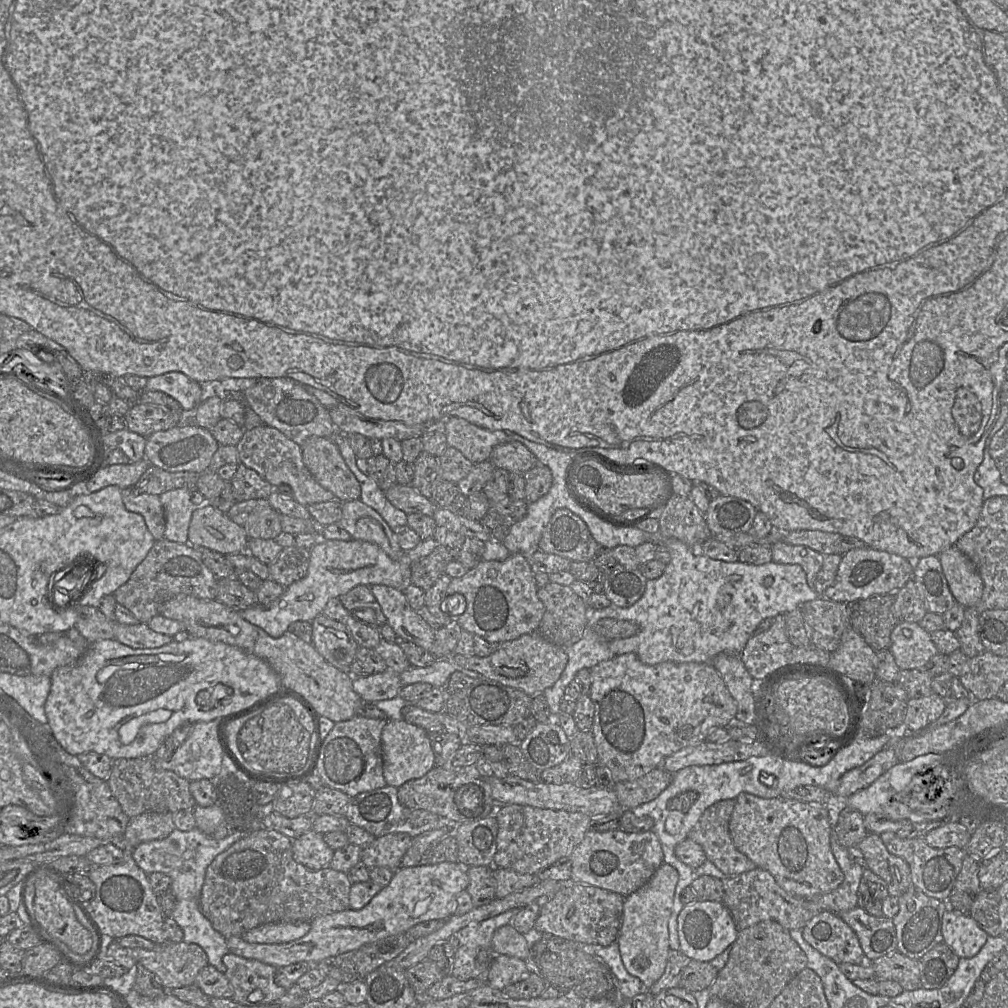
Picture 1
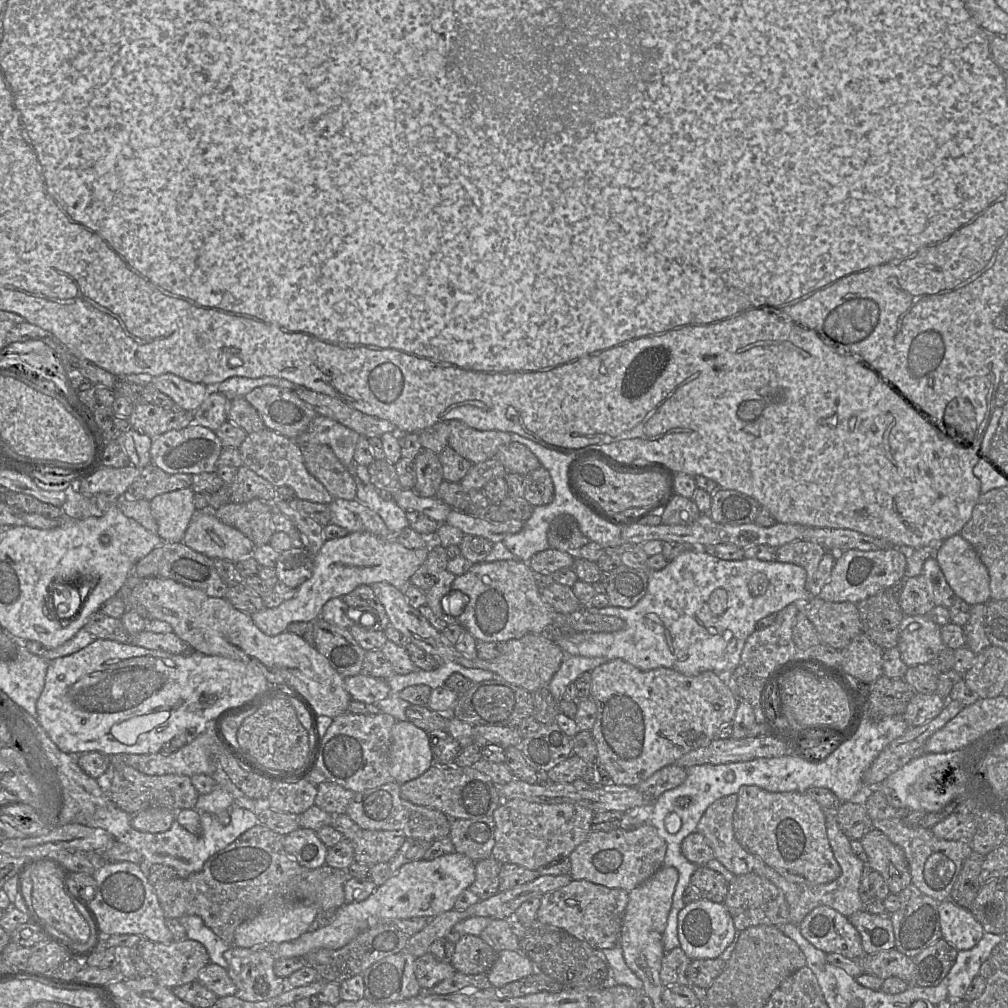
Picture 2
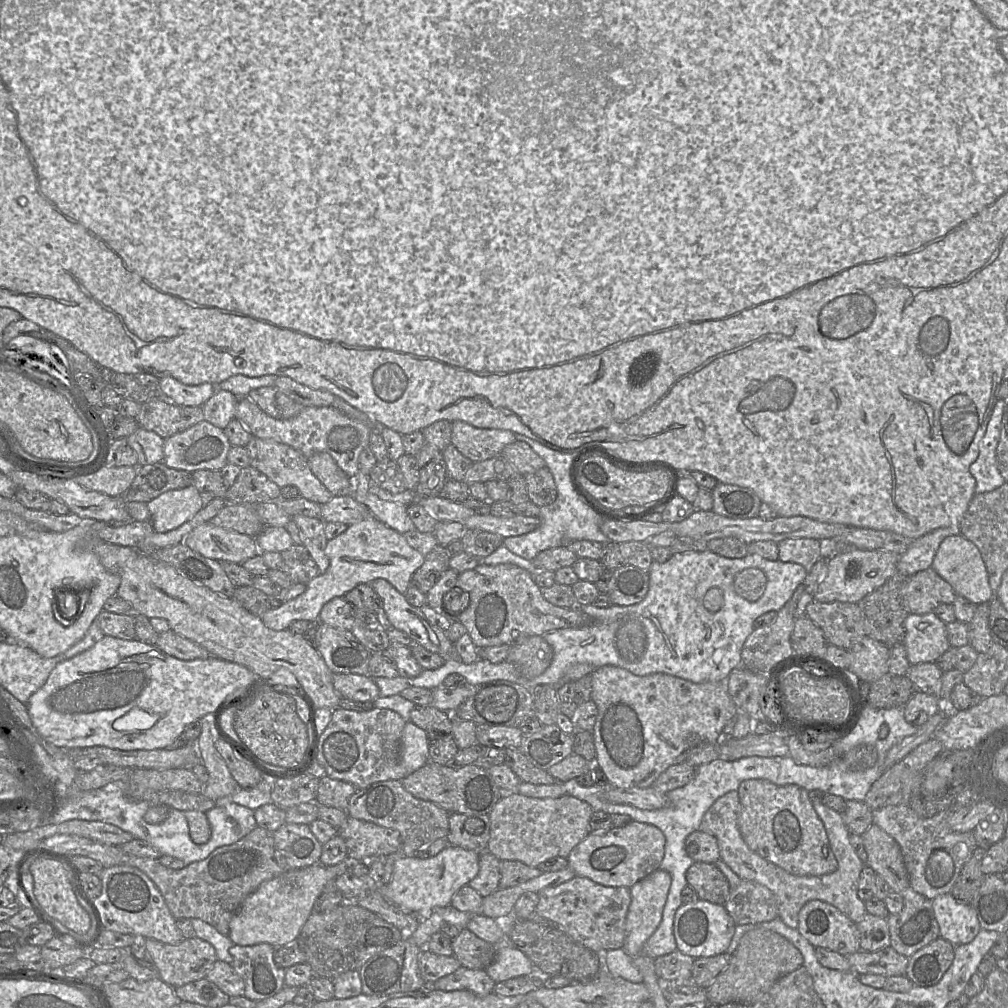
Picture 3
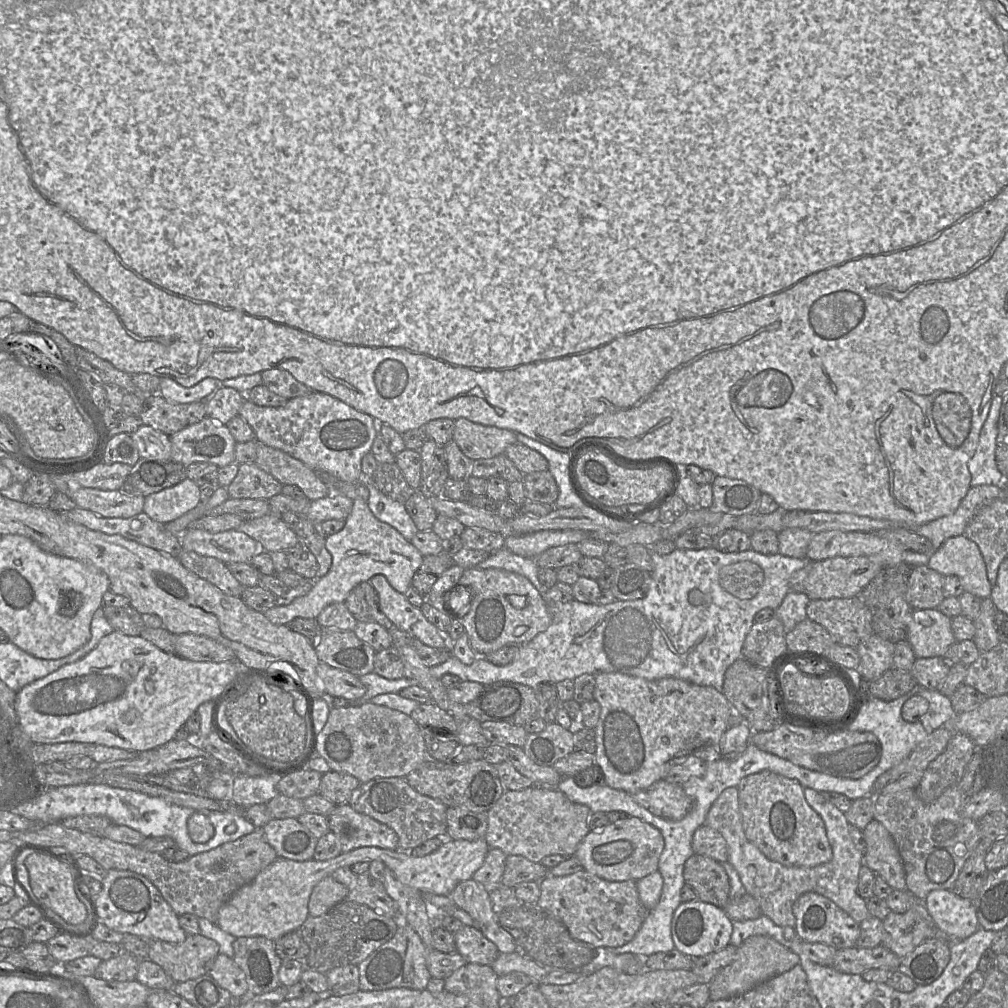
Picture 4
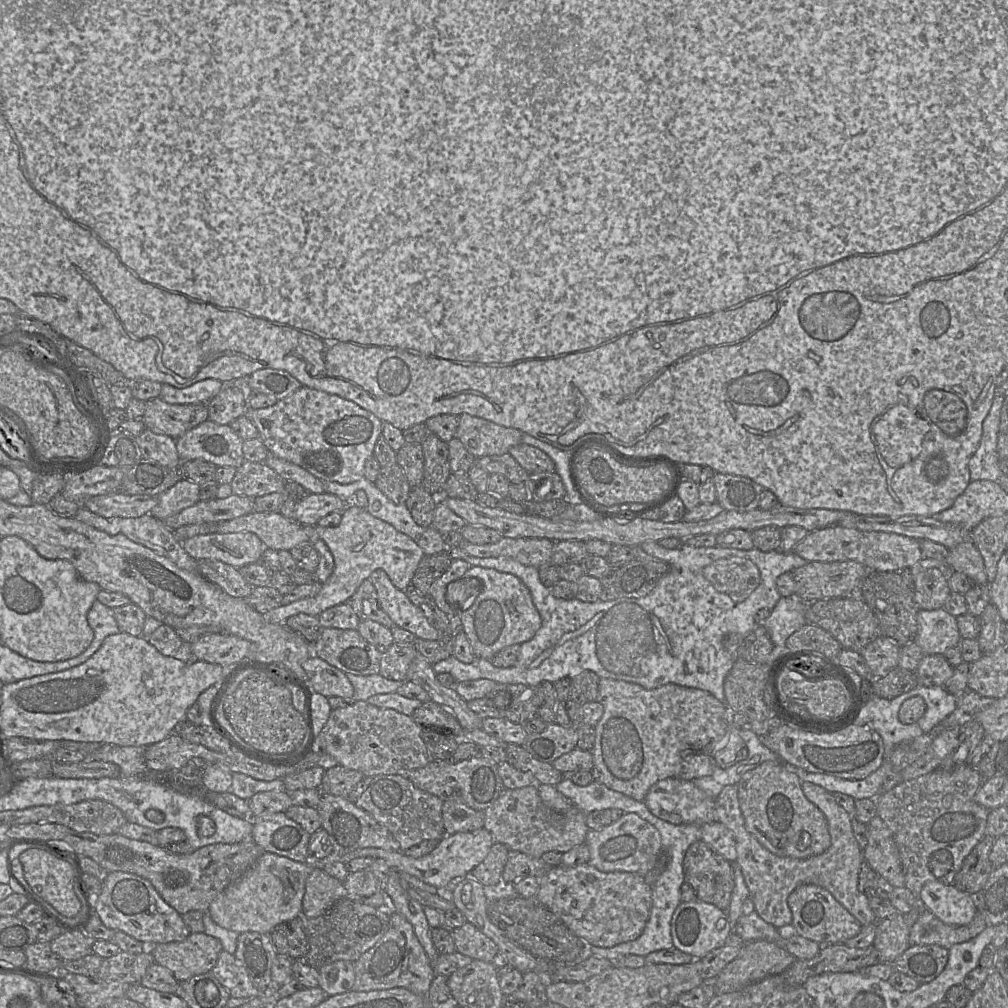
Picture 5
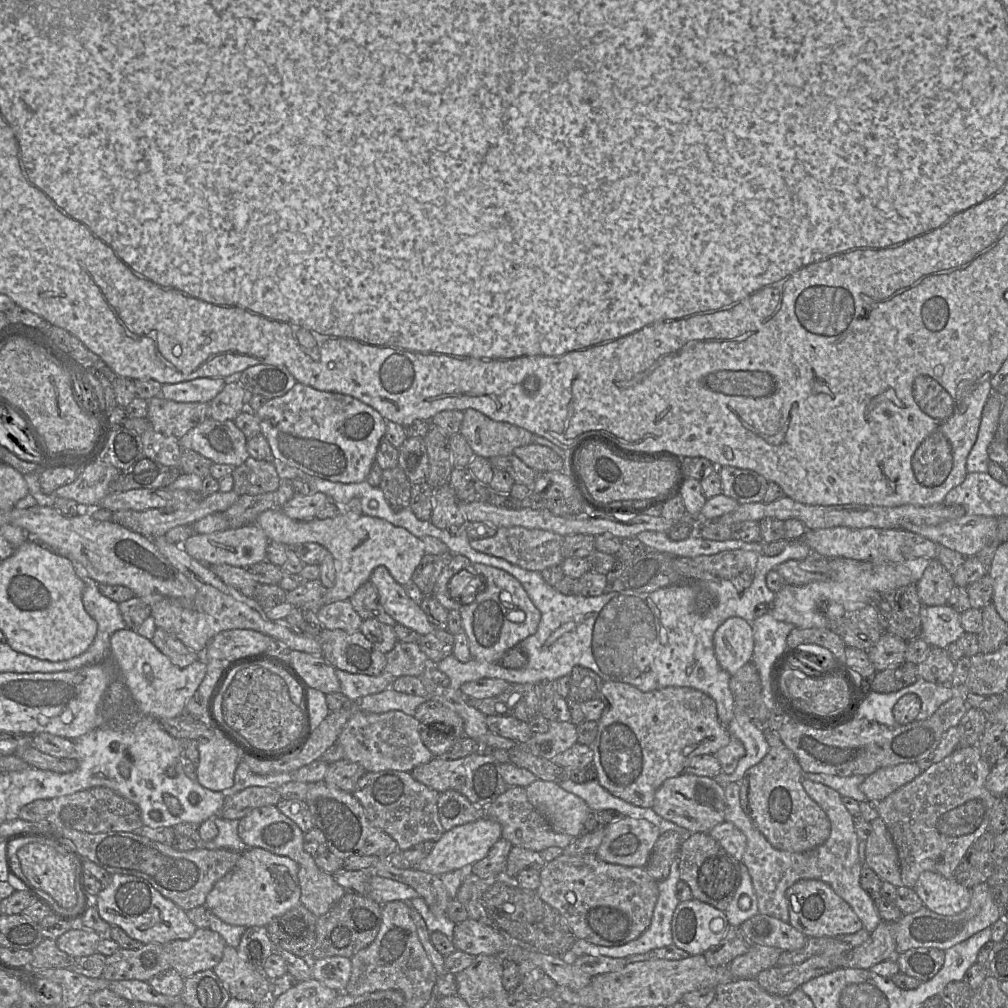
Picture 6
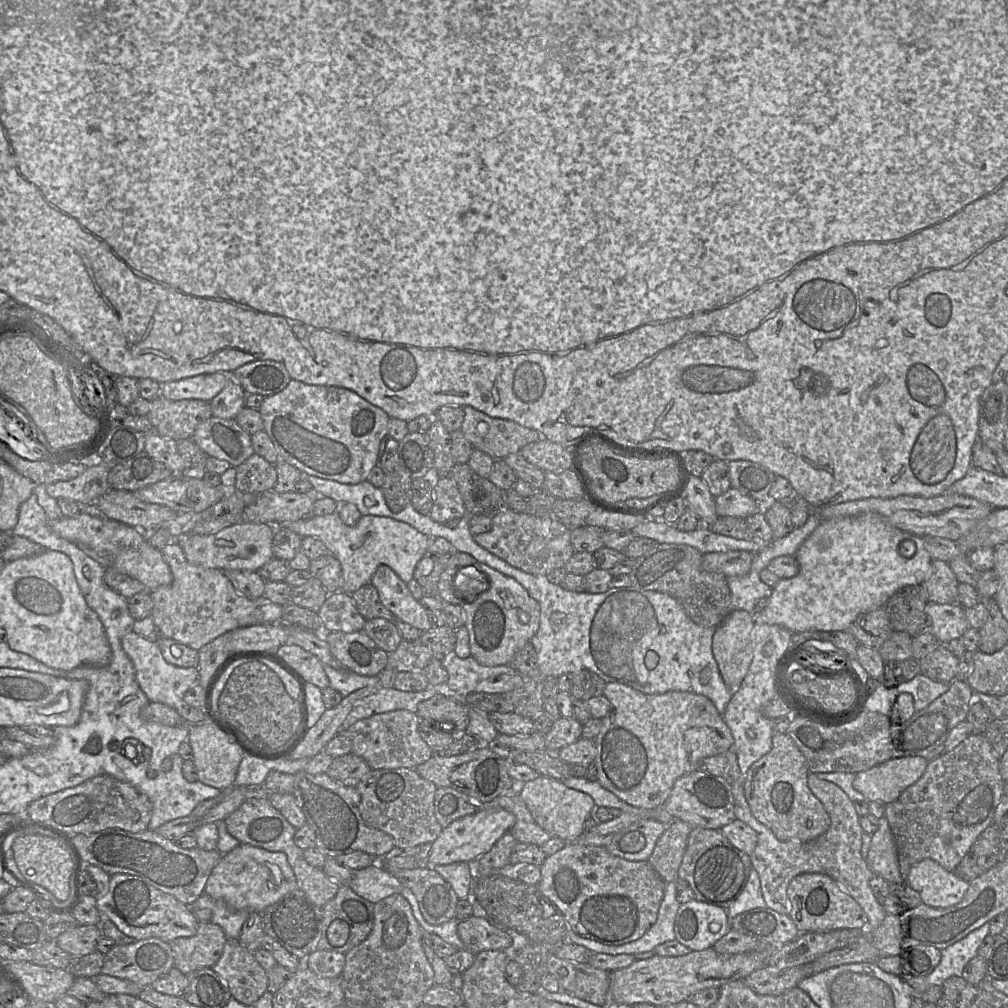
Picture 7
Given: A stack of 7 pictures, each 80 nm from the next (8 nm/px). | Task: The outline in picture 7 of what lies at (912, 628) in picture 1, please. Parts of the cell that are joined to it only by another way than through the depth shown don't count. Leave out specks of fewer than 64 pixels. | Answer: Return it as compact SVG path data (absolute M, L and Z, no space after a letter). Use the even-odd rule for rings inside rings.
M928 602L925 612L929 617L929 630L941 644L961 638L970 627L965 609L953 603Z

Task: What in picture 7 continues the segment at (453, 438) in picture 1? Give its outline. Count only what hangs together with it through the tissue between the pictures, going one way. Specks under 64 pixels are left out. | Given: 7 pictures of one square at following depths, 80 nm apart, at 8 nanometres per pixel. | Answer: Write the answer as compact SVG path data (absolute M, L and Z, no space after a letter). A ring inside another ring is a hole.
M464 406L463 409L461 432L474 449L494 459L504 459L531 442L547 439L542 438L541 432L515 421L488 416L471 406Z

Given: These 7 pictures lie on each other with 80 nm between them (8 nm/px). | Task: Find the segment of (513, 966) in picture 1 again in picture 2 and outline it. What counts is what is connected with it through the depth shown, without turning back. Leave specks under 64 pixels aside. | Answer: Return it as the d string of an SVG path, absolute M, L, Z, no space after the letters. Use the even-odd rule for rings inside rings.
M504 950L497 953L496 960L486 973L493 988L522 979L534 973L534 963L520 951Z

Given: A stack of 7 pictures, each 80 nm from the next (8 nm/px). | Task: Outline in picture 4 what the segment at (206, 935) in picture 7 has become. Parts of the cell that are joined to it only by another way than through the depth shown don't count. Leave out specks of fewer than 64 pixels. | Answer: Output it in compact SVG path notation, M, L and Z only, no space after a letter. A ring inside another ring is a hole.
M188 935L184 942L148 942L147 958L159 965L175 983L208 974L220 953L219 945L202 935Z

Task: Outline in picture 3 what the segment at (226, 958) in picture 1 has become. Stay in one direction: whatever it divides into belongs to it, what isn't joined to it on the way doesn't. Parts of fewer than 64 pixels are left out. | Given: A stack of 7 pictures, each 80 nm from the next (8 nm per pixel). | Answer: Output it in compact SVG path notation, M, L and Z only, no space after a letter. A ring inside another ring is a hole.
M260 943L252 946L239 946L234 944L229 949L229 953L233 958L231 965L244 981L244 996L246 998L259 1002L274 996L285 986L285 969L275 964L274 951L275 948L268 943Z

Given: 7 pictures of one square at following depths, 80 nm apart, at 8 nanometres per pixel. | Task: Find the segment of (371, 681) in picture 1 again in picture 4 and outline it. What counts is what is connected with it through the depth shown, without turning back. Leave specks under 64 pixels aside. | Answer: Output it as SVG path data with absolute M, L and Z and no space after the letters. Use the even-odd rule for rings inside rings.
M319 662L317 675L324 685L325 696L328 699L334 697L360 699L365 694L365 687L359 677L349 672Z

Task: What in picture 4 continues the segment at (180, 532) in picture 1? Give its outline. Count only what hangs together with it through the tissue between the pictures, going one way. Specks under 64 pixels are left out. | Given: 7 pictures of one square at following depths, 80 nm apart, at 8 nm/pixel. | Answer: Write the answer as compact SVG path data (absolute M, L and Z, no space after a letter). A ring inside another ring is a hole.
M191 479L145 497L144 512L153 520L167 524L200 504L200 487Z

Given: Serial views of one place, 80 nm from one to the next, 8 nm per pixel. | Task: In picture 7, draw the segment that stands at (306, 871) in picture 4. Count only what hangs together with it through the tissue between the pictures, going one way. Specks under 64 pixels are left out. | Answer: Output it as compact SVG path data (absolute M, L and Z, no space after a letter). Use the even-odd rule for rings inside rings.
M241 843L222 855L207 880L205 893L234 909L261 913L285 896L298 893L298 884L285 853Z

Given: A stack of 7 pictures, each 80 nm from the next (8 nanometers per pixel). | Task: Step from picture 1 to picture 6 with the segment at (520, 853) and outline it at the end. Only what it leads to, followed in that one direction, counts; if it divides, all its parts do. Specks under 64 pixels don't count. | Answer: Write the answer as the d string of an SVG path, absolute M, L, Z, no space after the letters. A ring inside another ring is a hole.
M508 787L485 808L485 817L500 824L501 838L512 846L541 852L549 847L566 848L576 837L555 832L547 819L529 802L525 787Z

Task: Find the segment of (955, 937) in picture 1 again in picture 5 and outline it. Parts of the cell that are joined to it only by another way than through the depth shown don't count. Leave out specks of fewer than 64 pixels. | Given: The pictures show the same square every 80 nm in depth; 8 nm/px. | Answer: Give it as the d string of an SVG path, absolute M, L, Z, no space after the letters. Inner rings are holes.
M940 882L926 883L919 895L925 908L951 926L969 924L976 915L975 897Z

